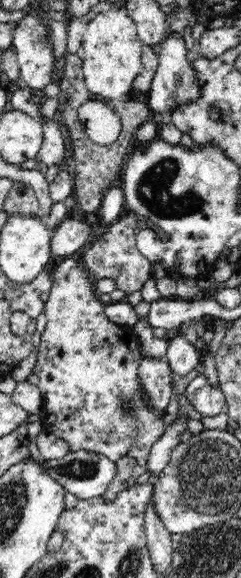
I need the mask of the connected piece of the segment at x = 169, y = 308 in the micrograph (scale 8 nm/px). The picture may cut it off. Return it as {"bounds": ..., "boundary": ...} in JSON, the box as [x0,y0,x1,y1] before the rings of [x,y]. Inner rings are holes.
{"bounds":[147,297,221,331],"boundary":[[[203,297],[188,301],[163,298],[151,303],[147,320],[153,328],[172,331],[183,328],[190,321],[196,321],[206,314],[218,318],[221,316],[221,308],[216,300],[206,300]]]}

